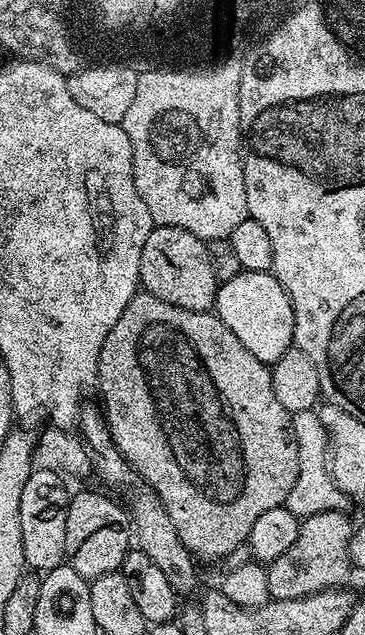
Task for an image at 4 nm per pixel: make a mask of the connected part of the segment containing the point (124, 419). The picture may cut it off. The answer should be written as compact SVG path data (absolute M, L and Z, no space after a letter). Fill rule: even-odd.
M143 290L137 291L136 296L130 298L126 310L122 310L122 318L114 322L114 330L106 334L106 342L102 342L96 384L104 395L102 411L114 438L114 446L118 446L126 462L136 469L137 477L158 494L162 506L166 506L166 514L170 514L170 522L174 522L174 530L178 530L178 538L182 538L193 557L223 561L237 546L247 541L250 530L254 530L254 522L258 522L261 514L286 504L287 495L299 477L298 450L290 427L290 414L278 403L278 398L274 398L271 367L258 362L258 358L254 358L254 354L234 338L219 316L211 311L182 310L182 306L170 306L170 302L162 302L162 298L154 298Z

